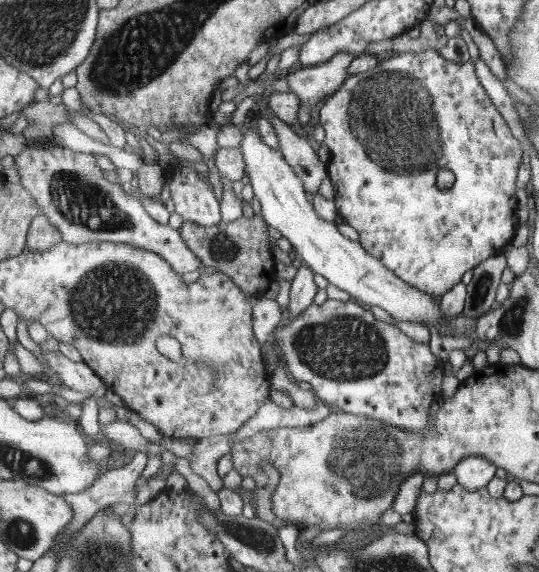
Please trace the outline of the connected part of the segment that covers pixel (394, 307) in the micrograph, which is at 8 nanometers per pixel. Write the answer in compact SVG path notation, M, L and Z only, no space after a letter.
M243 127L245 132L240 142L243 159L247 163L247 179L256 199L260 202L262 215L269 226L276 228L296 249L296 256L302 263L309 266L315 273L324 276L351 297L369 306L377 306L388 312L397 322L427 322L435 328L445 326L456 333L453 337L472 339L478 345L475 335L475 319L468 319L463 313L457 318L449 319L442 313L440 301L433 301L430 294L409 285L395 271L373 254L370 254L360 240L349 240L341 235L333 220L325 220L319 216L314 205L307 199L306 186L303 178L295 172L283 152L272 148L263 141L259 133Z

